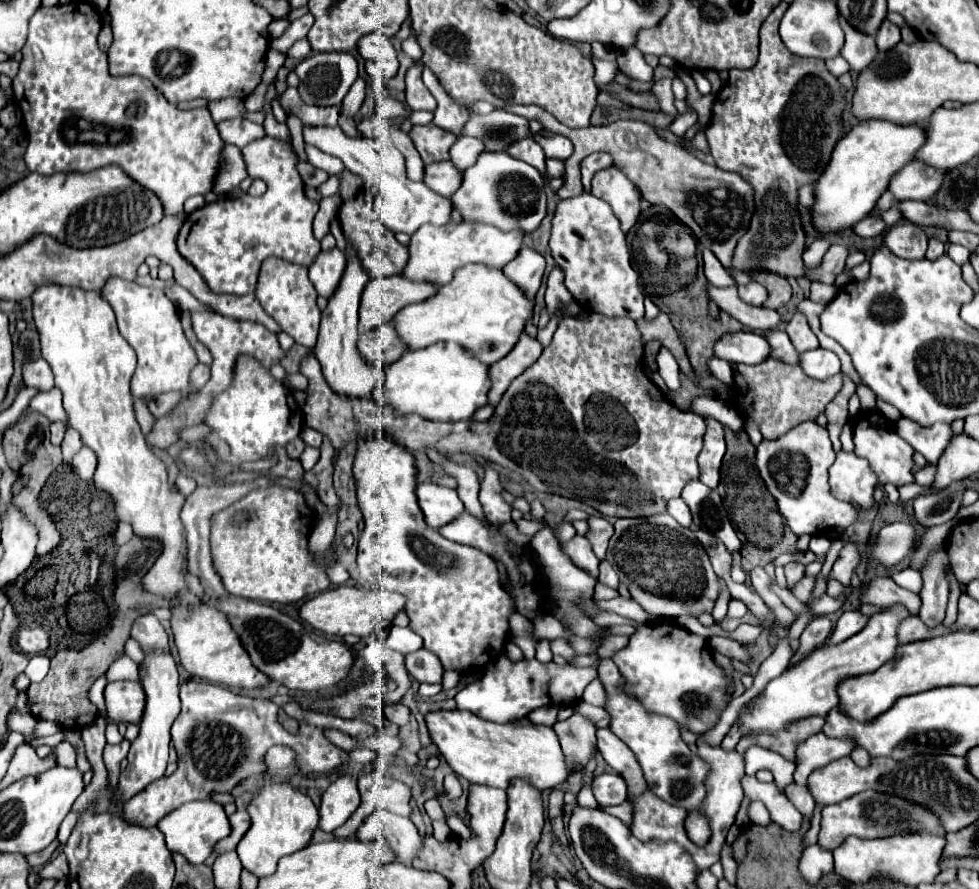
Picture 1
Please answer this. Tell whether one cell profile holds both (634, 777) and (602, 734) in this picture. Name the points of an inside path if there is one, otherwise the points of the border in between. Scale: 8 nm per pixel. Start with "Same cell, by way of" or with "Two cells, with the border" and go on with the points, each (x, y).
Same cell, by way of (634, 770)

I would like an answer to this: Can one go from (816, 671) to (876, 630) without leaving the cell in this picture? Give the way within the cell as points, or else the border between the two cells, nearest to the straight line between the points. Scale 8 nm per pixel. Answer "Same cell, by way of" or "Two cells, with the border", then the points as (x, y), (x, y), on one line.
Same cell, by way of (846, 647)

